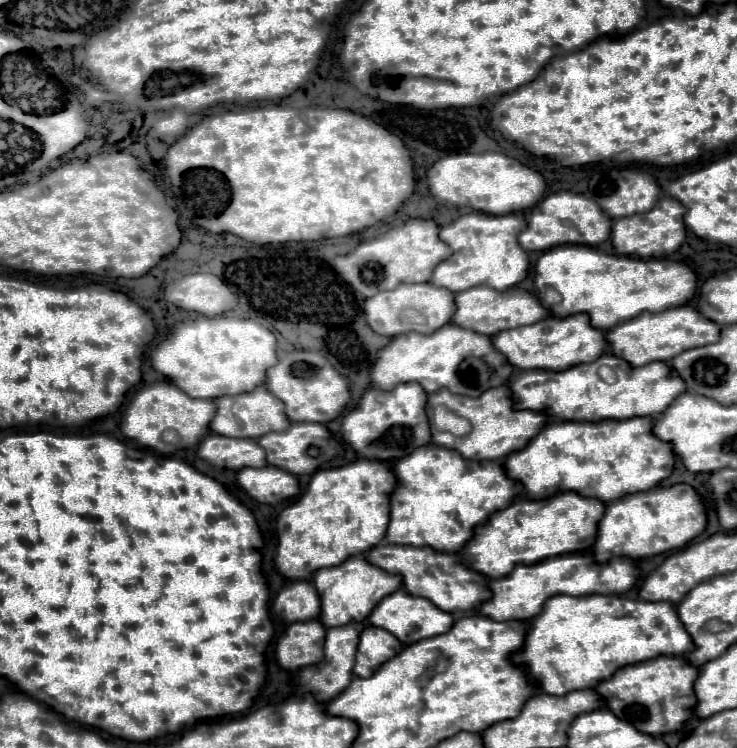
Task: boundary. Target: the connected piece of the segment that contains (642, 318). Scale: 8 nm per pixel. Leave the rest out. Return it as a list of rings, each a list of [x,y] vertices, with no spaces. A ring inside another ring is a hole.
[[[679,306],[659,314],[643,312],[631,320],[617,324],[605,336],[607,336],[609,350],[621,360],[625,360],[631,368],[637,368],[649,362],[669,362],[671,358],[675,358],[679,352],[685,352],[687,348],[713,344],[715,340],[719,340],[719,326],[703,318],[693,306]]]

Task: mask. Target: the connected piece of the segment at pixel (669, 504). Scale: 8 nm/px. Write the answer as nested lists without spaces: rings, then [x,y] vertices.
[[[675,484],[671,488],[653,488],[625,496],[605,506],[603,520],[599,520],[599,540],[595,540],[591,554],[599,564],[609,562],[613,556],[625,556],[631,560],[651,558],[685,546],[689,540],[697,538],[705,526],[705,508],[691,486]]]

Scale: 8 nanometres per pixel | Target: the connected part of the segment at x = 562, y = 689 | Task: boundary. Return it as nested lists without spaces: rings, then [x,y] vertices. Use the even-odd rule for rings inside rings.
[[[553,596],[547,600],[543,612],[535,616],[531,626],[527,628],[527,644],[523,644],[523,652],[515,656],[535,680],[539,680],[539,690],[545,694],[563,696],[573,690],[595,688],[599,682],[607,680],[617,668],[627,664],[637,664],[655,656],[683,656],[691,652],[693,640],[683,628],[677,610],[673,604],[651,604],[645,600],[629,600],[621,596]]]

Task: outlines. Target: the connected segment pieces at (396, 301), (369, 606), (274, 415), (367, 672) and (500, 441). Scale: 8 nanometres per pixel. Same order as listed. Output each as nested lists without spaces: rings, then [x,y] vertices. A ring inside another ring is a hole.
[[[399,284],[395,290],[387,290],[387,292],[379,292],[379,296],[371,296],[365,300],[365,320],[367,324],[373,328],[373,332],[381,334],[381,336],[397,336],[397,334],[405,334],[405,332],[421,332],[421,334],[431,334],[437,328],[441,328],[443,324],[447,324],[455,312],[455,304],[453,304],[453,292],[445,290],[445,288],[437,288],[433,284]],[[407,310],[415,310],[417,314],[421,314],[425,318],[425,322],[411,322],[405,320],[405,312]]]
[[[349,558],[335,568],[321,568],[319,572],[315,572],[313,586],[317,588],[321,598],[321,614],[319,614],[321,624],[325,628],[337,628],[347,626],[351,622],[367,620],[375,604],[401,586],[401,576],[371,566],[365,558]]]
[[[259,386],[251,392],[239,394],[239,396],[219,396],[215,398],[215,406],[217,412],[213,416],[213,420],[209,422],[209,430],[221,436],[231,436],[231,438],[259,438],[267,432],[281,432],[289,426],[289,420],[283,412],[283,402],[277,400],[271,392],[267,392],[265,386]]]
[[[365,626],[359,634],[357,644],[357,656],[355,656],[355,676],[371,676],[383,662],[387,662],[391,656],[399,654],[403,650],[403,644],[389,634],[383,628]]]
[[[499,386],[483,392],[479,398],[469,398],[469,396],[459,396],[447,390],[433,392],[427,402],[429,408],[435,406],[447,406],[449,410],[457,412],[457,416],[463,416],[471,422],[473,430],[467,436],[453,436],[449,432],[433,432],[433,442],[443,446],[443,448],[455,448],[465,460],[499,460],[505,458],[507,454],[521,450],[527,446],[527,442],[539,434],[543,428],[547,416],[541,412],[519,412],[511,408],[509,400],[509,388]]]

